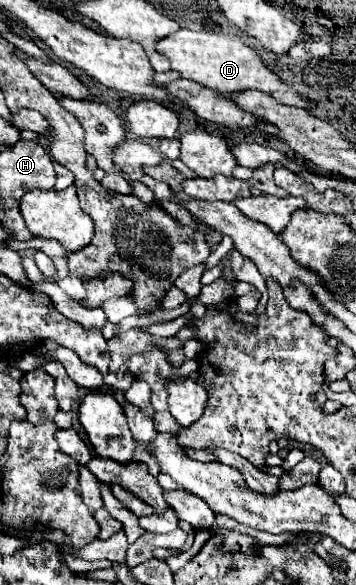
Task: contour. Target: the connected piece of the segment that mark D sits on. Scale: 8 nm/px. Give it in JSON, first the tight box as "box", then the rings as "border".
{"box":[156,29,310,109],"border":[[[180,29],[164,37],[162,41],[158,41],[156,49],[170,59],[172,69],[176,69],[182,77],[198,81],[224,95],[258,89],[258,91],[264,91],[276,97],[284,105],[294,105],[294,107],[304,107],[304,109],[310,105],[302,95],[298,95],[290,85],[286,85],[274,71],[270,71],[252,47],[244,45],[238,39],[216,35],[216,33],[198,33],[190,29]]]}

